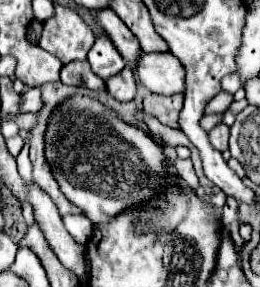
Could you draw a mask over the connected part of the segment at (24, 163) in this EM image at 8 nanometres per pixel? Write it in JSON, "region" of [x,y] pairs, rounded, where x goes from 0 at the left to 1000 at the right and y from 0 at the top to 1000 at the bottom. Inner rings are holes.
{"region":[[[112,456],[92,484],[92,512],[85,516],[73,544],[62,547],[69,599],[96,627],[100,641],[123,638],[123,568],[112,551],[112,481],[119,456]]]}

